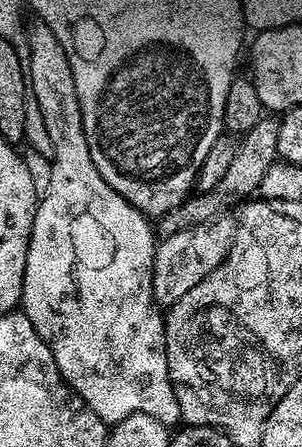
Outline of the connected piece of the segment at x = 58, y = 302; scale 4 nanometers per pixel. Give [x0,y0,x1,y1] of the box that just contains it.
[20,20,182,428]

